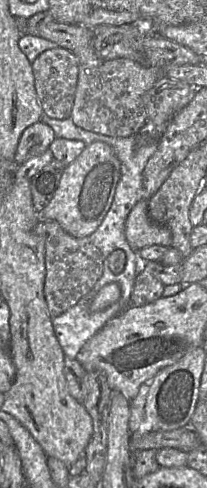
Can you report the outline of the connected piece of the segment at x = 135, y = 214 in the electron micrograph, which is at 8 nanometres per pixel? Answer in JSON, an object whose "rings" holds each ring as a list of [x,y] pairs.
{"rings":[[[139,200],[130,211],[125,223],[125,236],[131,249],[139,252],[144,247],[169,247],[172,233],[164,225],[153,222],[148,215],[148,200]]]}

